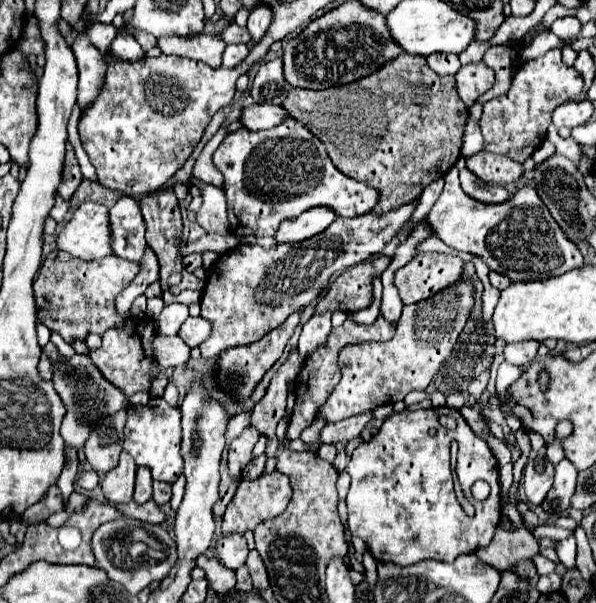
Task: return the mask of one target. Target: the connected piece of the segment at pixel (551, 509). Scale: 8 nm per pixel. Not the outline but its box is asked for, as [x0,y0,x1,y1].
[542,459,578,517]

